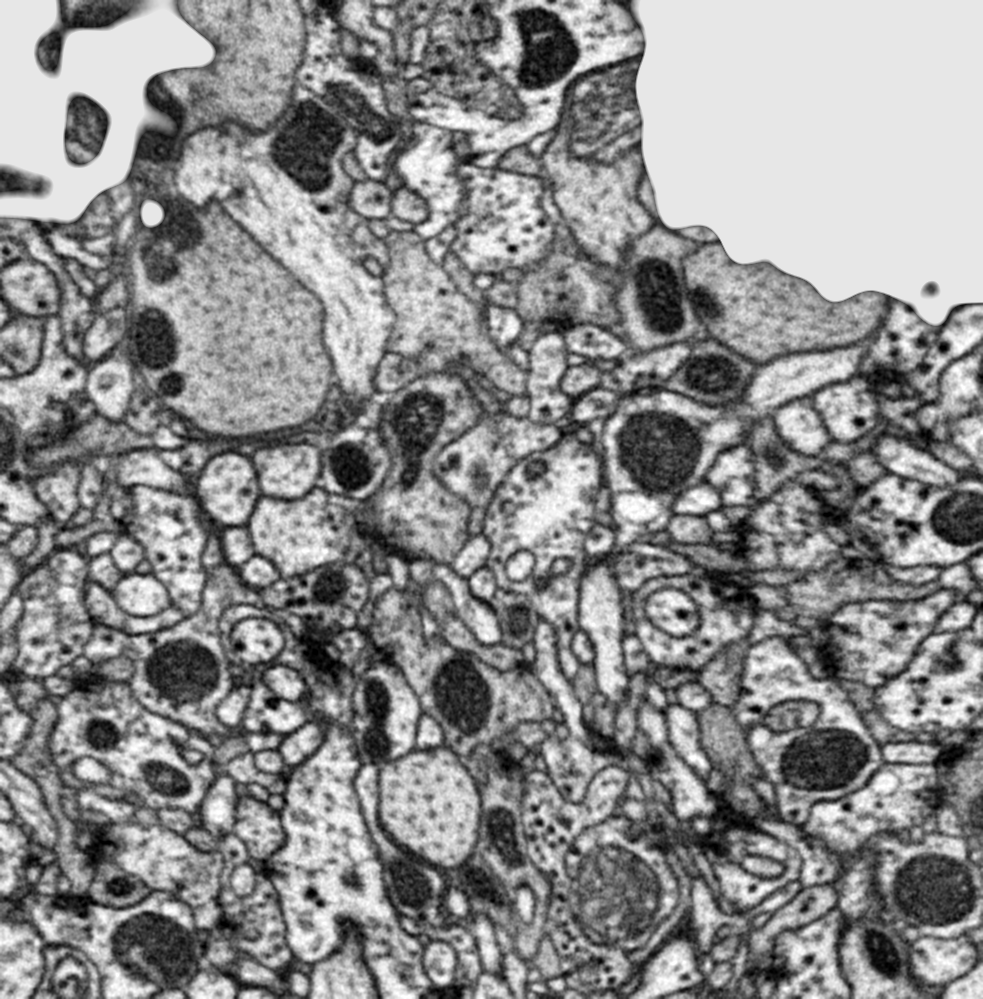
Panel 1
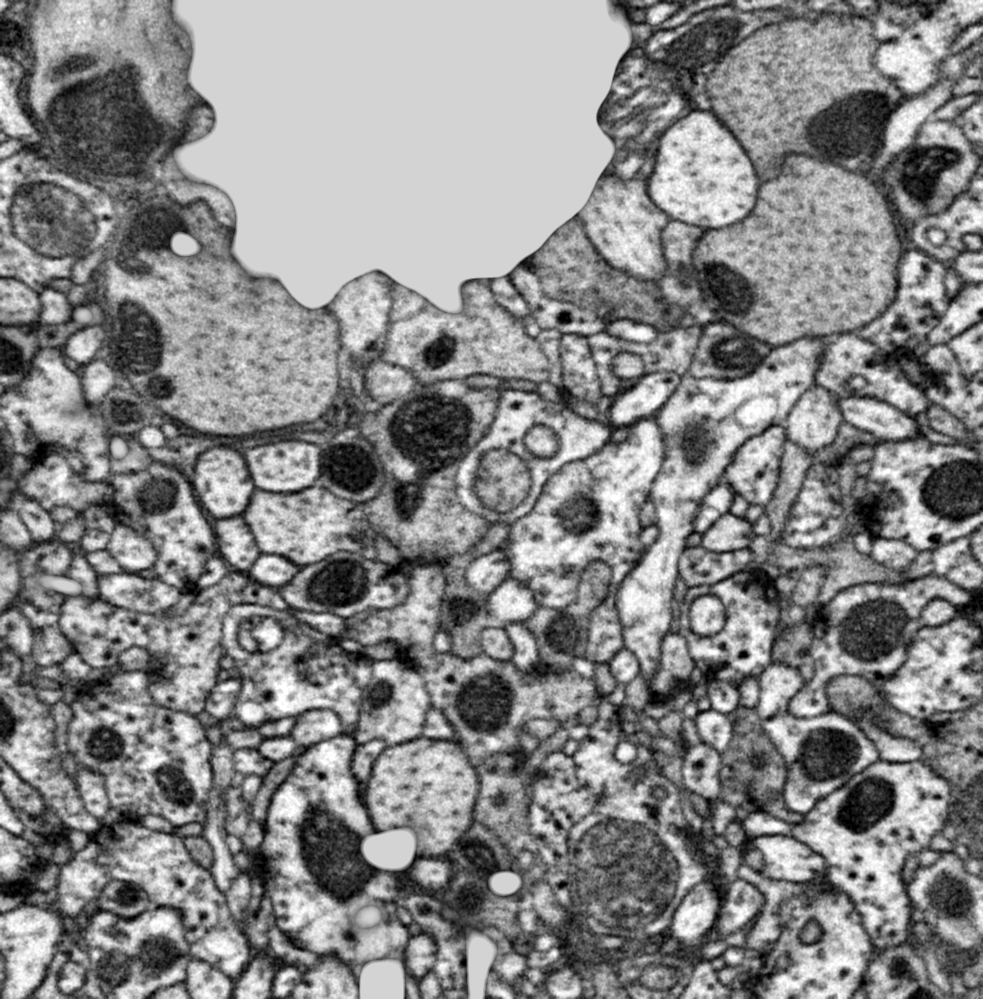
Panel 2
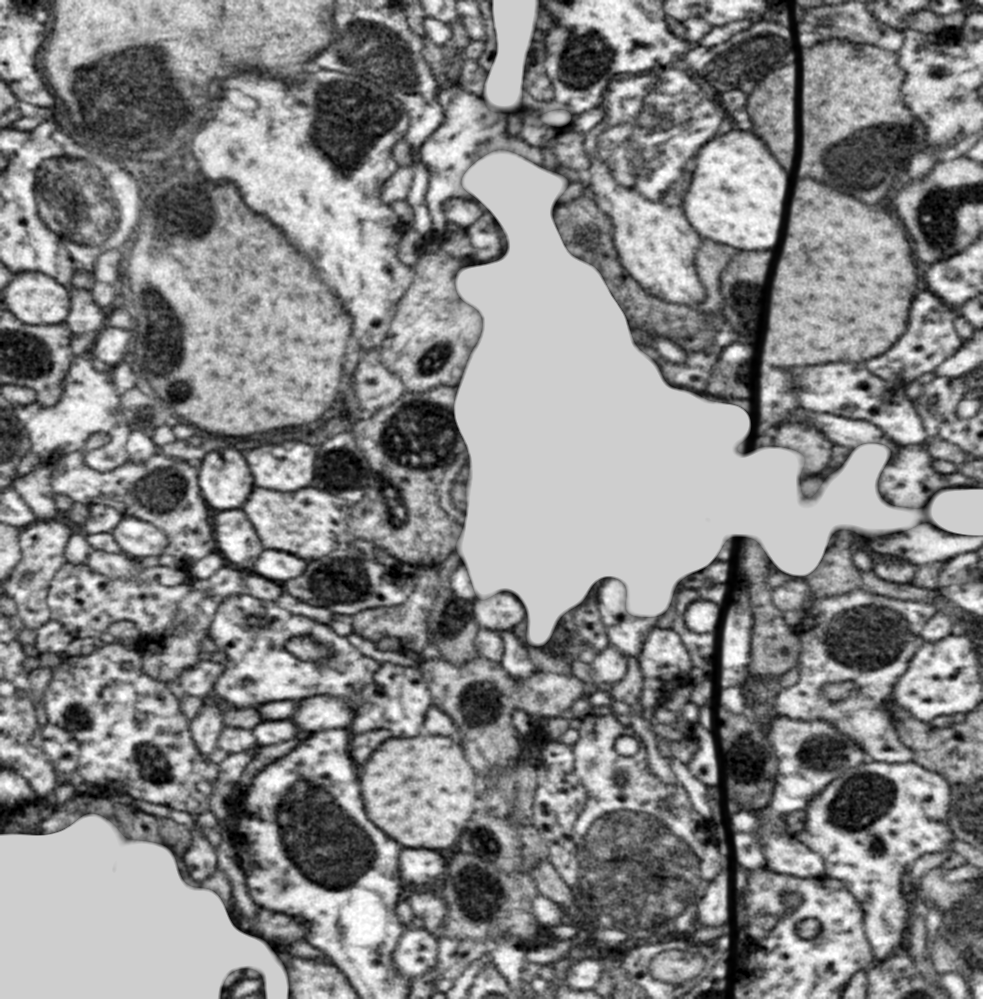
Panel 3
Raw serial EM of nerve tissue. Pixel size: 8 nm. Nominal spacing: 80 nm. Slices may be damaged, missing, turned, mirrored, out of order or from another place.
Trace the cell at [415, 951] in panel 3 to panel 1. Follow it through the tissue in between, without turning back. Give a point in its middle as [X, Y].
[441, 960]

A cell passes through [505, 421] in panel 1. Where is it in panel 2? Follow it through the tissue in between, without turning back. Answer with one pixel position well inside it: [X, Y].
[579, 437]

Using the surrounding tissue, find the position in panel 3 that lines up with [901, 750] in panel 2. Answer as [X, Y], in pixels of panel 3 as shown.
[902, 753]

